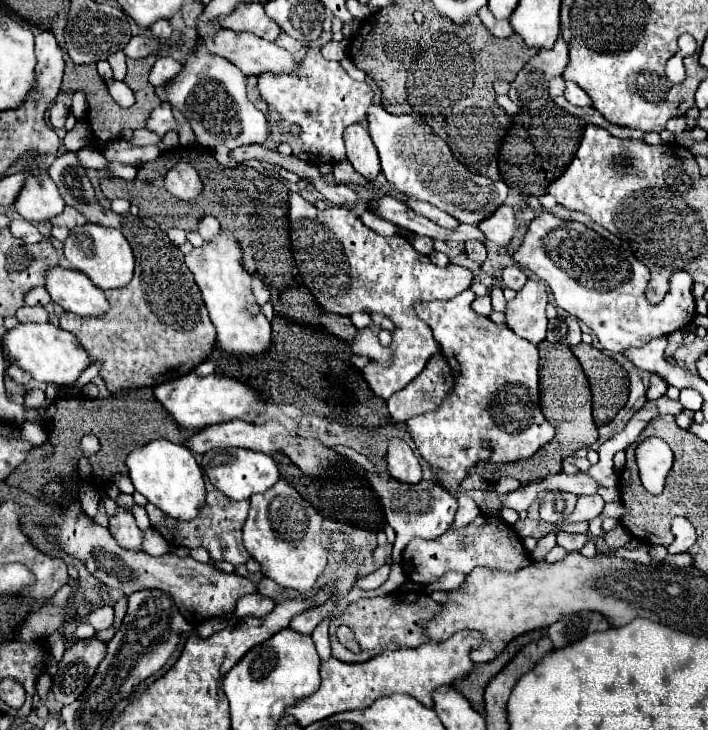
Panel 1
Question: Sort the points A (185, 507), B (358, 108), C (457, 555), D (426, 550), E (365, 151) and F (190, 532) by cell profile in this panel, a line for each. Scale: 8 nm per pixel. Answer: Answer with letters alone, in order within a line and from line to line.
A
B
C D
E
F

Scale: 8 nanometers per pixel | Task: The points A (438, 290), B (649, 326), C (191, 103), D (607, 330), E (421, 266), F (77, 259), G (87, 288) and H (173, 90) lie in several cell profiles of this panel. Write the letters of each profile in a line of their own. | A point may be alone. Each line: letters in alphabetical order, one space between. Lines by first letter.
A E
B D
C H
F
G

